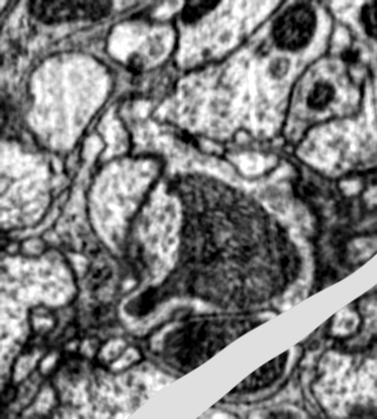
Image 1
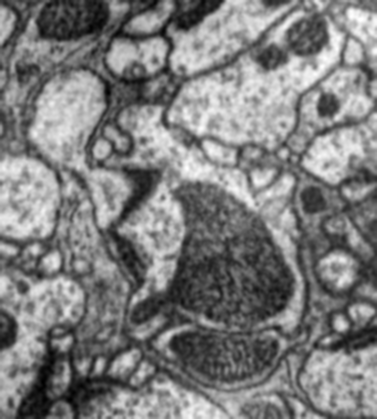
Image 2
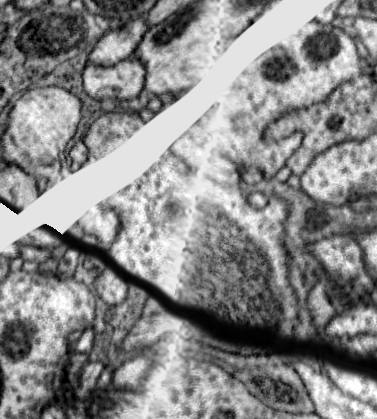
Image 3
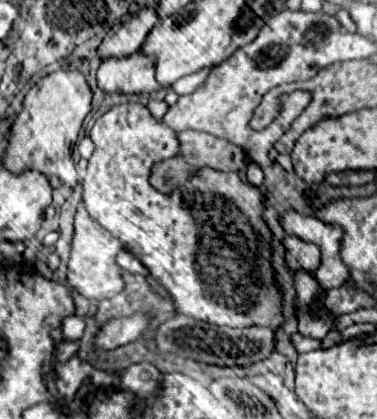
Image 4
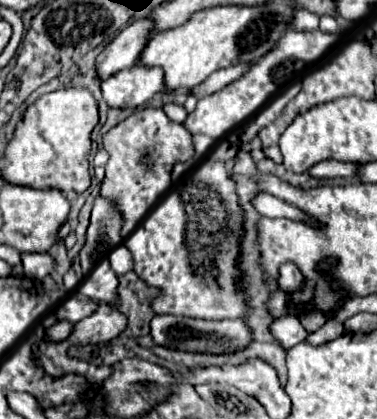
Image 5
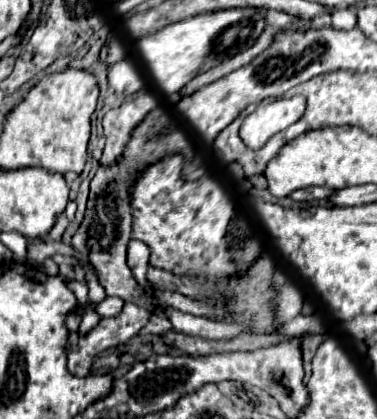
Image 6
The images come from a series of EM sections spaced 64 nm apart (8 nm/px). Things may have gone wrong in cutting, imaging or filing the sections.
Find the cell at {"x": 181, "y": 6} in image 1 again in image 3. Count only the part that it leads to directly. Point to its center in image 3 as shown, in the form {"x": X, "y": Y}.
{"x": 114, "y": 47}

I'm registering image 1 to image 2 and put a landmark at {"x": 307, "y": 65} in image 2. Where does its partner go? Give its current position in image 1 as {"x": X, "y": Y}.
{"x": 297, "y": 52}

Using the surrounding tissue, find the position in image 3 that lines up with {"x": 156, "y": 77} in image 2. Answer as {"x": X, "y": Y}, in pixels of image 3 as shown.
{"x": 135, "y": 92}

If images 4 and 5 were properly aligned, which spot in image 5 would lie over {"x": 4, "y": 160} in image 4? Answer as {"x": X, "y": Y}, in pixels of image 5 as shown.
{"x": 18, "y": 171}

